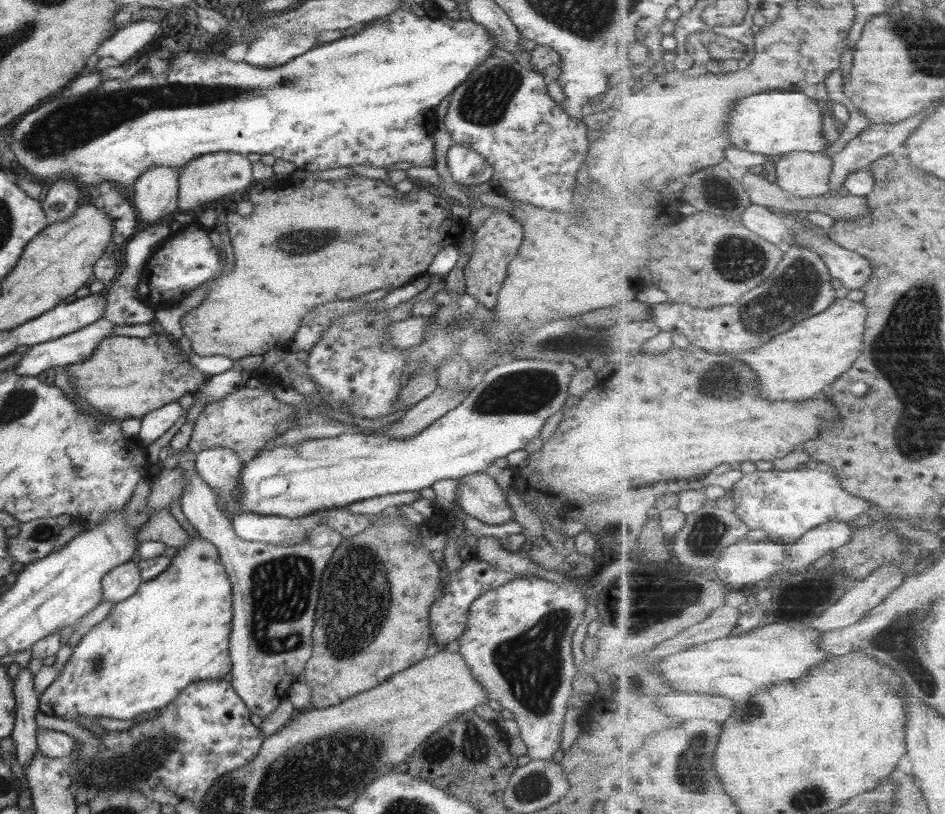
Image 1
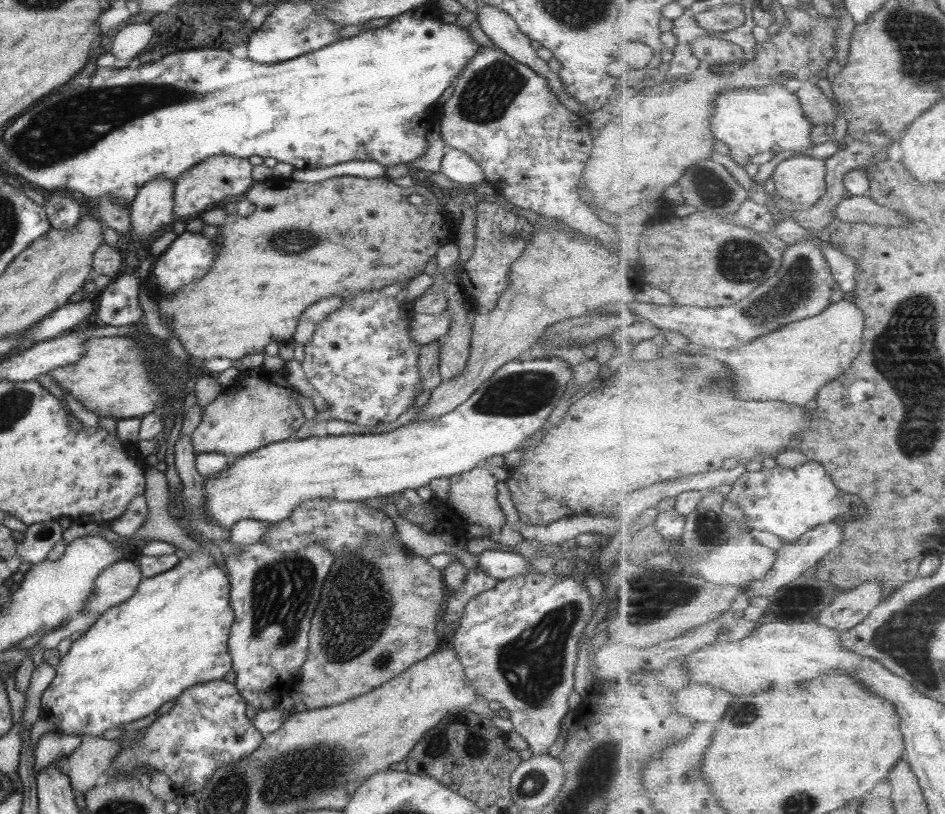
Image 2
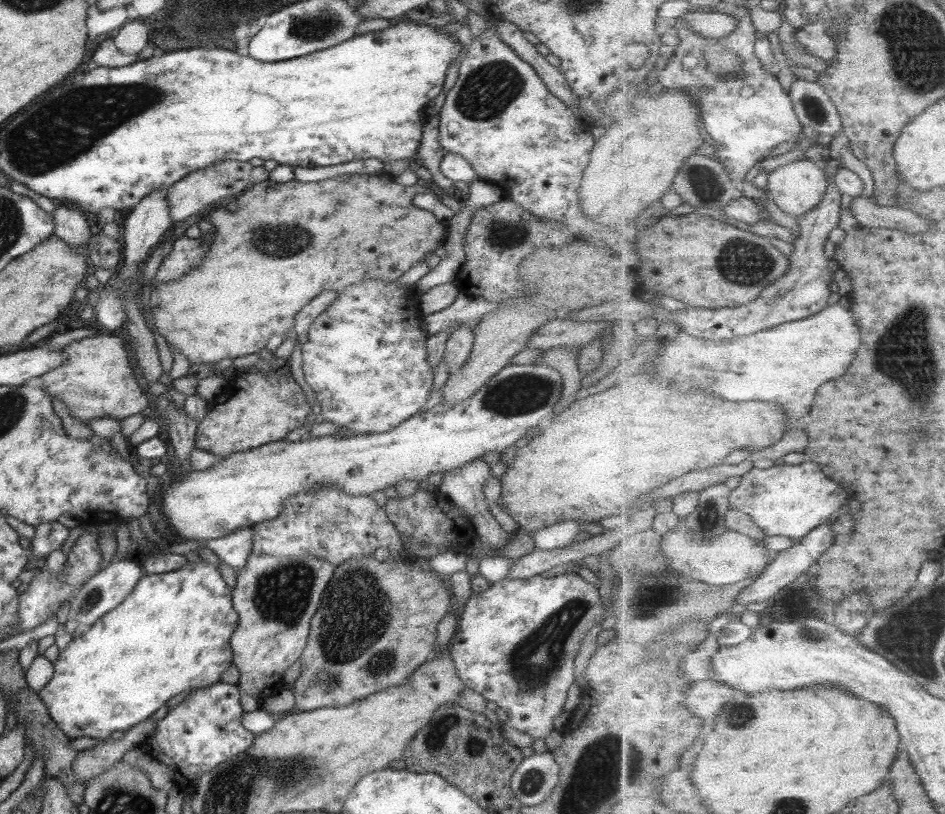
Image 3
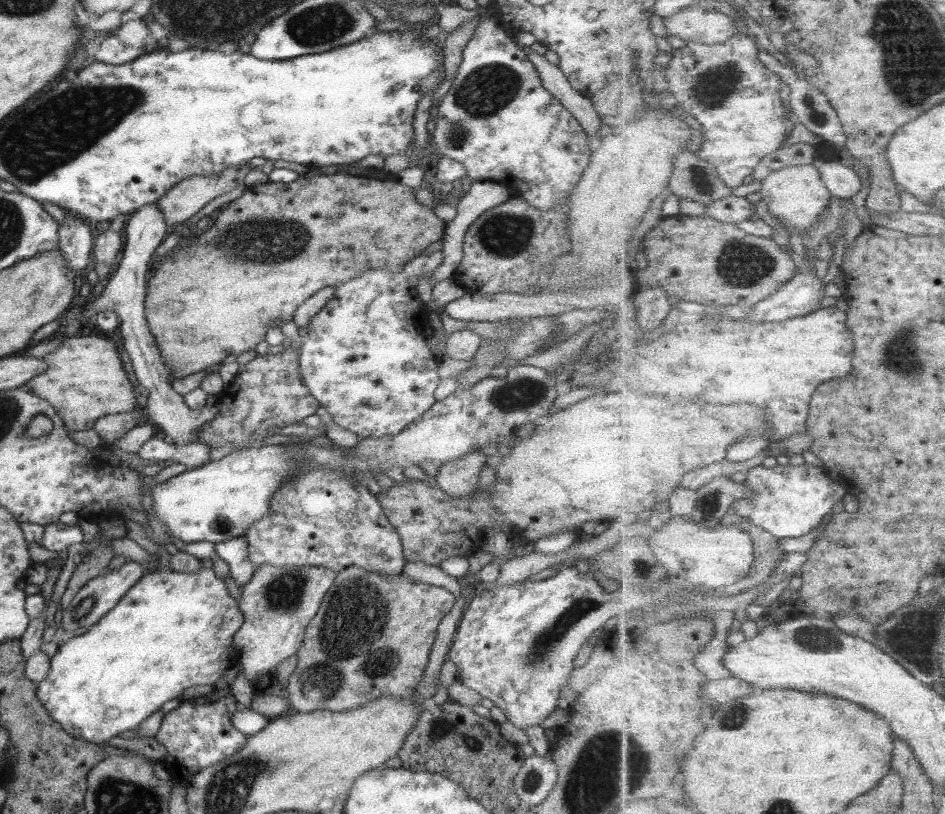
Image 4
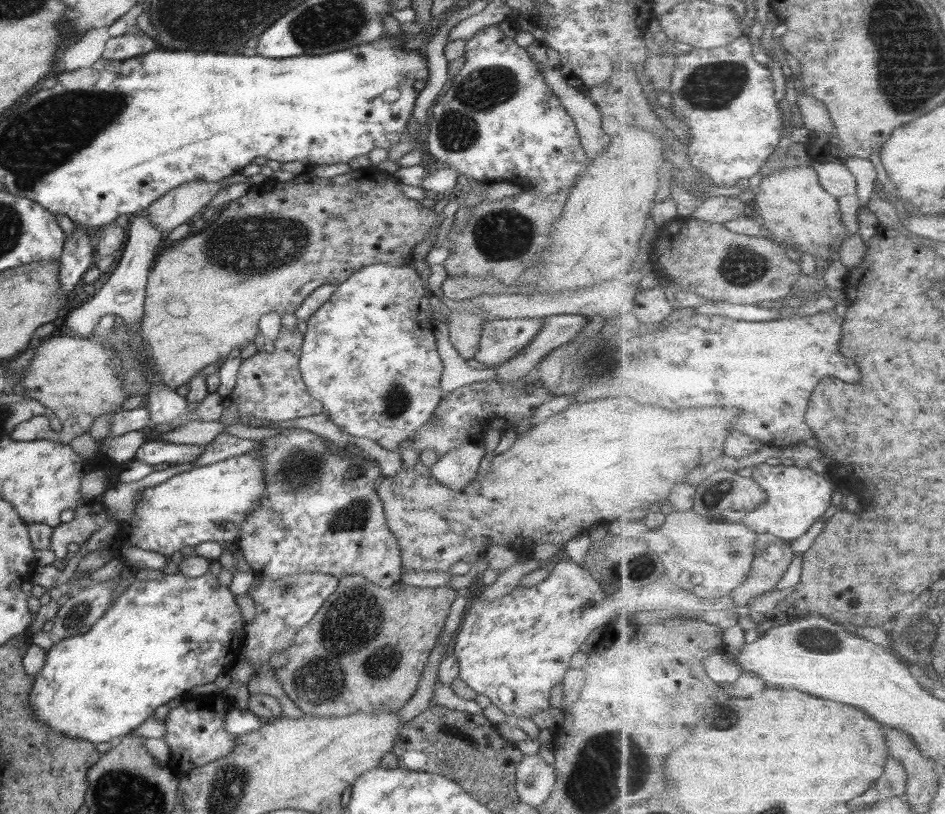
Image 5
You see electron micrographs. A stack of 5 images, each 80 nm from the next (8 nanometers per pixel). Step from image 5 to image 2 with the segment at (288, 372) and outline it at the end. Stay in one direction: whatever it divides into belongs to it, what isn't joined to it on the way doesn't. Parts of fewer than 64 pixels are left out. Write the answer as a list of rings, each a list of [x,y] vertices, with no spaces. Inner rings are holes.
[[[259,365],[238,372],[231,388],[219,393],[202,410],[200,424],[190,435],[193,453],[197,456],[217,452],[237,458],[270,443],[292,438],[305,420],[298,403],[289,395],[292,393],[297,391],[287,383],[284,371]]]

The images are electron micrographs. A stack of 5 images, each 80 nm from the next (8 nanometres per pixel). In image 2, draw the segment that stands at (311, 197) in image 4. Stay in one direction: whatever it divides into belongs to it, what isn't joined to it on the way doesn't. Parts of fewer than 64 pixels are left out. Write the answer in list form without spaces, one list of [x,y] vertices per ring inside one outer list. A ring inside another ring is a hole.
[[[336,176],[326,178],[321,182],[316,183],[302,183],[289,179],[281,178],[267,178],[264,181],[253,181],[252,185],[244,192],[240,198],[245,198],[253,204],[253,211],[250,216],[241,217],[236,212],[228,213],[223,209],[210,209],[204,211],[199,215],[199,219],[205,225],[223,226],[218,231],[219,252],[215,256],[211,270],[198,280],[194,280],[175,292],[170,292],[167,296],[159,296],[155,298],[158,305],[159,317],[169,316],[173,320],[171,325],[172,334],[177,335],[181,346],[189,357],[201,358],[202,360],[209,360],[212,358],[228,358],[229,360],[239,360],[247,354],[263,354],[263,348],[269,342],[285,342],[292,338],[295,332],[297,323],[299,322],[302,312],[317,300],[322,298],[329,298],[330,296],[338,296],[343,298],[351,297],[351,293],[355,291],[380,290],[385,286],[391,284],[399,284],[406,282],[415,276],[422,274],[425,264],[435,256],[437,249],[447,242],[456,242],[456,233],[452,232],[452,220],[444,212],[437,210],[440,203],[438,198],[429,190],[425,189],[415,183],[407,188],[399,187],[392,183],[388,178],[365,179],[357,178],[356,176]],[[409,194],[419,194],[423,196],[425,202],[420,205],[412,205],[407,201]]]

